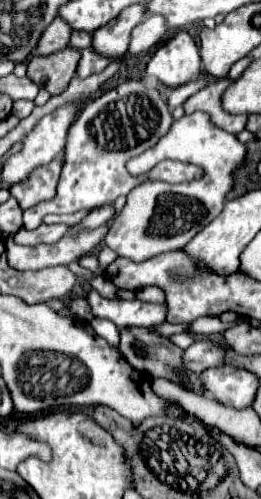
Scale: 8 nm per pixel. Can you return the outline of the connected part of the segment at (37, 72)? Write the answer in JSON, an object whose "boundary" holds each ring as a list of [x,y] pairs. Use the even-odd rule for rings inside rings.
{"boundary":[[[65,48],[49,56],[33,56],[27,64],[27,76],[37,84],[47,88],[51,96],[61,94],[69,80],[75,76],[81,60],[81,52],[75,48]]]}

